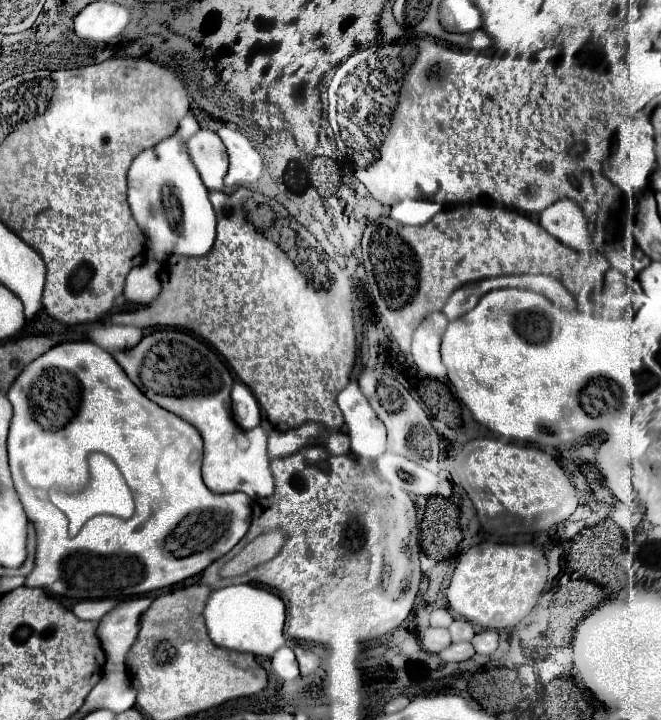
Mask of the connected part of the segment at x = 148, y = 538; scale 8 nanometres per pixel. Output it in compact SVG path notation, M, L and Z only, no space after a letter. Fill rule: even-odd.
M64 341L60 345L54 345L50 351L46 351L44 355L40 355L38 359L34 359L30 365L26 365L26 369L16 377L16 381L12 383L10 391L8 391L8 399L14 407L14 417L10 423L10 435L8 435L8 455L10 455L10 471L12 471L12 479L14 479L14 487L20 495L20 501L24 505L24 511L28 515L28 519L34 523L36 527L36 539L38 539L38 549L36 549L36 565L34 571L26 577L26 585L28 587L42 587L46 591L50 591L52 595L58 597L72 597L72 599L94 599L94 597L110 597L110 599L120 599L120 595L140 595L140 593L150 593L168 585L174 585L178 581L184 581L186 577L198 575L202 573L210 563L214 563L216 559L220 559L222 555L226 555L248 531L250 527L250 519L252 519L252 509L250 509L250 499L248 503L212 503L212 491L204 485L202 481L202 473L200 473L200 465L202 465L202 437L198 433L198 429L190 423L186 423L182 417L160 409L156 403L152 403L130 379L128 375L124 375L124 369L118 367L118 363L114 361L114 357L104 351L102 347L98 347L92 341ZM100 451L104 455L110 455L114 459L114 463L118 465L120 473L124 475L128 487L134 493L134 503L136 503L136 513L130 519L116 519L112 515L98 515L92 517L86 525L84 525L84 537L68 537L66 531L66 517L60 513L60 509L56 509L50 499L48 499L48 491L56 489L56 491L68 491L68 483L74 481L74 473L78 473L78 453L94 453Z

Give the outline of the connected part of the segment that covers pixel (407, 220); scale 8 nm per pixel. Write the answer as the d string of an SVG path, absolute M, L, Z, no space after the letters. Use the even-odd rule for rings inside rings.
M404 199L396 205L392 205L390 217L404 225L422 225L422 223L428 223L432 219L432 215L436 215L440 209L442 209L442 205L438 205L438 203L430 203L430 201L422 201L422 199L418 199L418 201Z

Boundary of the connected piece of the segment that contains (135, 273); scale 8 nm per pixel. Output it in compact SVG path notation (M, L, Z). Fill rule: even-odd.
M146 261L134 267L126 277L126 287L124 287L126 299L138 305L146 305L154 301L160 293L158 271L160 271L160 263L156 261Z

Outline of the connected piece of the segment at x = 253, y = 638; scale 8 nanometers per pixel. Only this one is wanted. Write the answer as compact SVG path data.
M232 585L232 587L214 591L206 601L204 617L206 617L210 639L216 645L232 649L232 651L272 657L274 651L278 651L286 643L282 633L286 607L282 599L254 585Z

